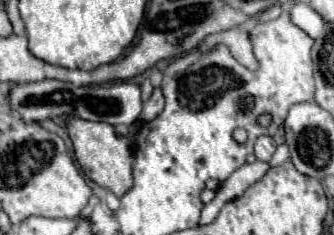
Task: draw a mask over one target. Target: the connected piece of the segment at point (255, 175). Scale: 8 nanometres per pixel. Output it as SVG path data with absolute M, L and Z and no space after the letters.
M258 160L254 164L244 164L242 168L238 168L226 182L218 186L214 200L210 204L204 204L200 218L216 218L226 202L238 198L250 184L258 182L268 172L268 168L270 166L266 162L258 162Z

